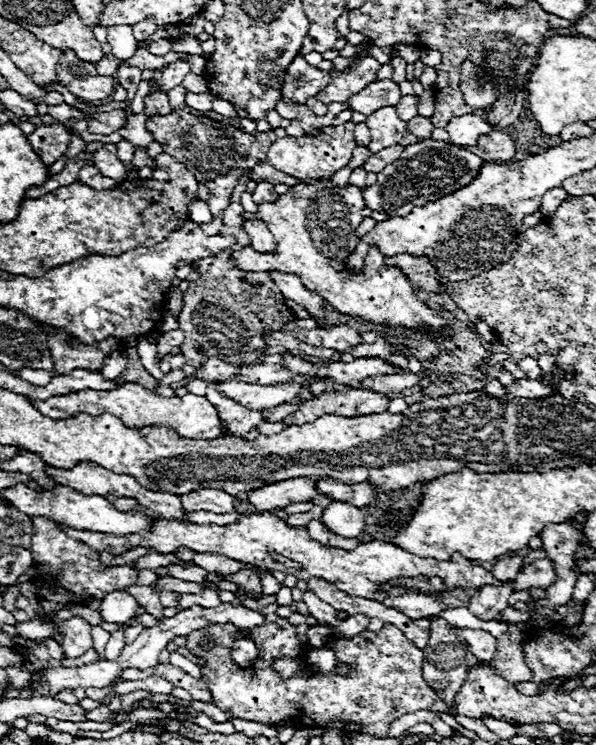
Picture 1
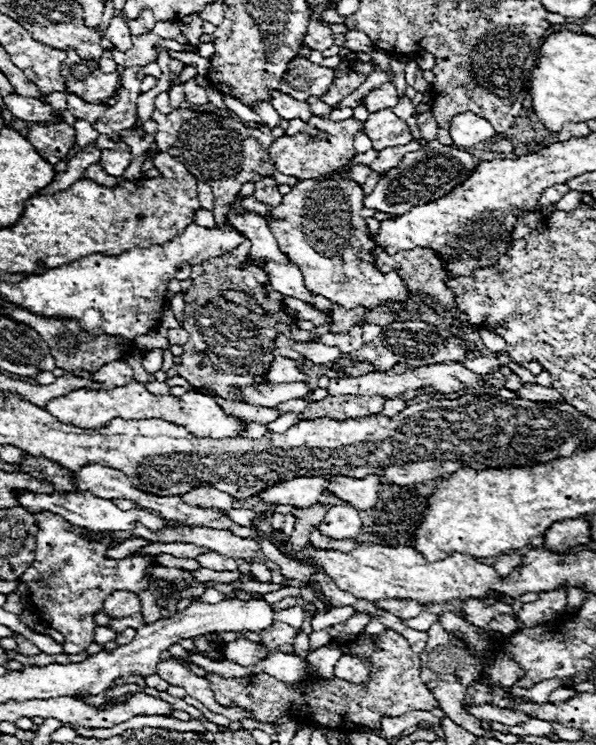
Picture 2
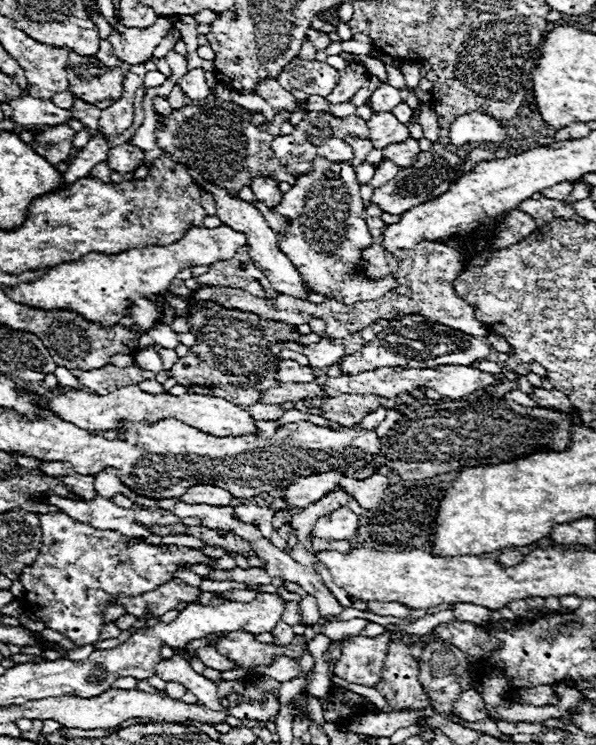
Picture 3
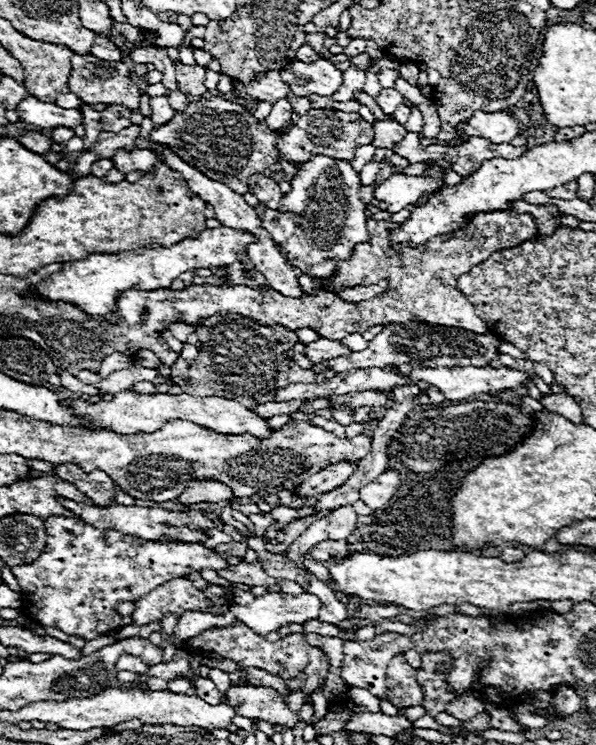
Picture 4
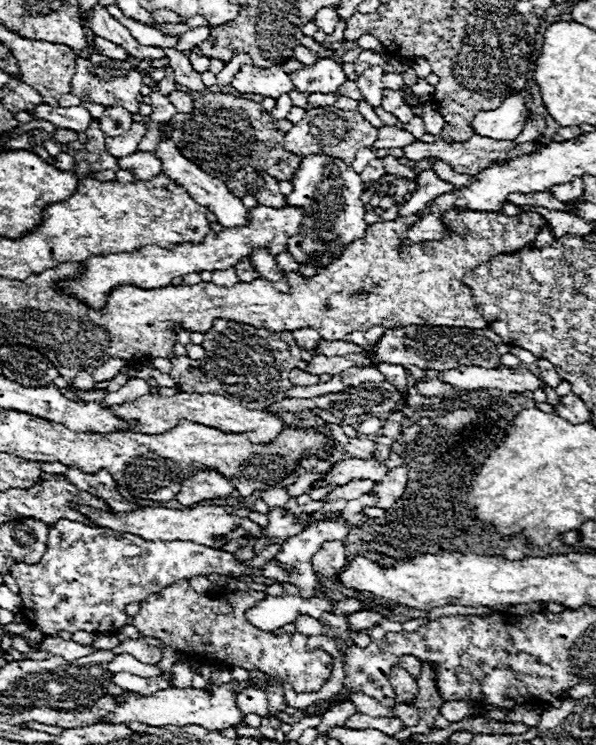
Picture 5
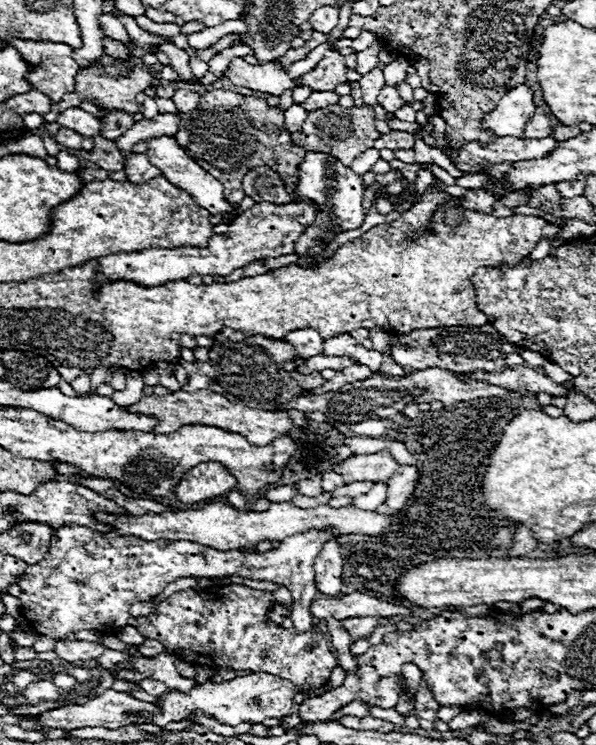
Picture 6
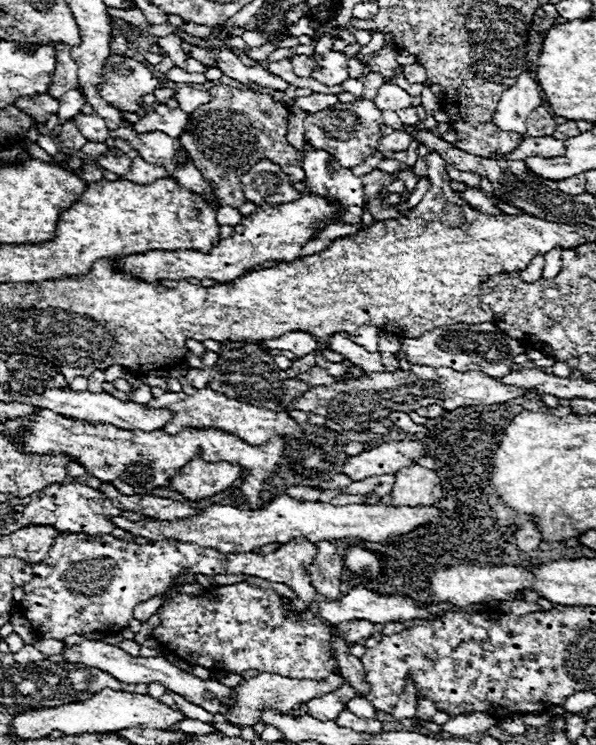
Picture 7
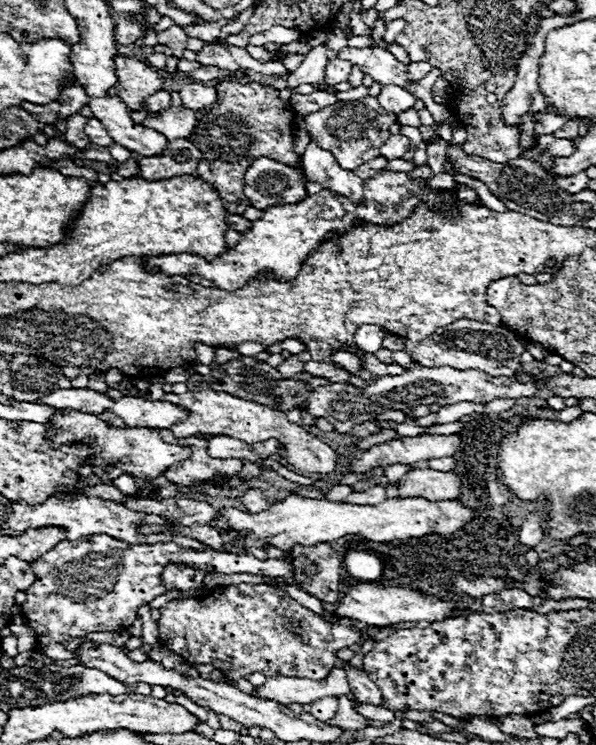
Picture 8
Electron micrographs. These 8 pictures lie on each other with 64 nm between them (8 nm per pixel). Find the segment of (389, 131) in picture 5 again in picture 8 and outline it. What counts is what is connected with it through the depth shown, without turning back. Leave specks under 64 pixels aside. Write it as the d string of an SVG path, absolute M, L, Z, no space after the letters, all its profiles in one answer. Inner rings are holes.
M394 134L382 146L382 156L388 160L394 160L394 158L402 158L408 150L410 150L410 140L404 134Z

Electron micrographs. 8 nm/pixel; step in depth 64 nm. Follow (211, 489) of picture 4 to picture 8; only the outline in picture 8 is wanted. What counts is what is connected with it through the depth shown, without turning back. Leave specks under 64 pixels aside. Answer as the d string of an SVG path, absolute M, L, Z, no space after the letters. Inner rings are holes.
M162 428L158 430L158 434L162 436L164 442L168 444L182 444L186 448L192 450L190 458L172 464L166 468L164 476L174 482L174 484L182 484L182 486L190 486L192 482L202 482L202 480L210 480L214 474L238 474L242 470L242 460L234 460L234 458L212 458L208 454L208 442L200 436L188 436L188 438L176 438L170 430Z

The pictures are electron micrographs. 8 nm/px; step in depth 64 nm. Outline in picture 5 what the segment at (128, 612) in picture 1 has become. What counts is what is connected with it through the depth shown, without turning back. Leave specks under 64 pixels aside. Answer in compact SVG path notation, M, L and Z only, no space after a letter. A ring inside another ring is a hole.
M180 580L168 588L162 590L158 596L150 596L150 600L144 600L140 606L140 612L134 616L134 626L138 628L140 634L148 638L158 638L164 646L172 646L176 652L188 652L184 654L190 660L202 662L202 664L218 664L226 668L244 668L244 670L260 670L264 674L270 674L274 678L280 678L288 682L295 692L316 692L322 688L322 684L330 678L334 658L324 652L322 648L310 650L306 646L308 636L298 634L298 632L284 632L284 634L274 634L274 632L262 632L254 628L246 620L246 610L254 608L258 602L266 598L264 592L256 590L230 590L222 592L220 598L208 598L206 594L198 594L192 590L192 586L186 580Z

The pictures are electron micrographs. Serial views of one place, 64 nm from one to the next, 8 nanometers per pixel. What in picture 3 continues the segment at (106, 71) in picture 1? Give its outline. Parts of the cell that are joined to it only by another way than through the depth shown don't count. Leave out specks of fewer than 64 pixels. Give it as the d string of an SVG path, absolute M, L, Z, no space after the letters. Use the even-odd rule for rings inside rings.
M100 40L100 50L96 52L96 56L98 56L98 60L102 60L104 64L110 64L110 66L114 66L114 64L122 64L114 54L112 54L112 44L108 42L108 40Z

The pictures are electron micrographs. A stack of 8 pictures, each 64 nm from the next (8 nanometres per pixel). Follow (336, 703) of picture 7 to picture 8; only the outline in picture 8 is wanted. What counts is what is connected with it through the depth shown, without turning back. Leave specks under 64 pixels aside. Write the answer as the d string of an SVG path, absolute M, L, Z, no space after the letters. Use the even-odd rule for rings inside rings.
M328 696L326 700L318 700L318 704L310 704L310 714L312 714L314 718L318 718L318 720L324 722L324 720L328 720L330 716L334 716L336 708L338 708L338 700L332 698L332 696Z

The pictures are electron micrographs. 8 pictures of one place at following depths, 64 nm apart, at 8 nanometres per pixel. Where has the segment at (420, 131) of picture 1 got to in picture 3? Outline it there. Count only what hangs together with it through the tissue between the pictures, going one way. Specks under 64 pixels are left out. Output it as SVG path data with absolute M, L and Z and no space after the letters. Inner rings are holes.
M428 104L428 106L422 106L420 110L420 124L422 124L422 130L424 130L424 138L428 140L438 140L438 120L436 120L436 114L434 114L434 106Z

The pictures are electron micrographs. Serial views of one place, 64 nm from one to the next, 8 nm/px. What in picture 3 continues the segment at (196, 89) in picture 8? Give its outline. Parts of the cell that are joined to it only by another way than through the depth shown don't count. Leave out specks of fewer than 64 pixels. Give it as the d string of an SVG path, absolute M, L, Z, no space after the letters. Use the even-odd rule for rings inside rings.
M174 86L174 90L172 90L172 92L170 92L170 96L168 96L170 108L172 108L172 110L180 110L180 108L184 108L184 106L186 106L186 104L184 104L184 100L186 100L184 92L182 92L178 86Z

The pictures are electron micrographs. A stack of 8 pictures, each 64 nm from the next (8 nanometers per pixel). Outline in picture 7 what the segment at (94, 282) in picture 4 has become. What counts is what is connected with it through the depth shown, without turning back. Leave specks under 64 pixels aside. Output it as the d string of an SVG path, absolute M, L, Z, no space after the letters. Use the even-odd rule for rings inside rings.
M302 196L288 204L264 204L256 208L256 214L242 218L234 228L232 238L220 240L210 254L198 250L178 252L144 252L132 256L118 256L116 262L124 272L136 274L144 280L180 280L180 278L210 278L218 284L232 284L242 278L250 268L260 266L268 260L290 264L300 258L300 250L314 238L316 230L324 230L344 212L338 202L330 202L322 196Z

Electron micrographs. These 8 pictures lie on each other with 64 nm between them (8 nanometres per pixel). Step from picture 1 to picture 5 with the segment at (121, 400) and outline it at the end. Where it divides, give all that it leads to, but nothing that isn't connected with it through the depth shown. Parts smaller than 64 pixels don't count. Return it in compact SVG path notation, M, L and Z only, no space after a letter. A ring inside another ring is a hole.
M178 392L174 396L160 396L160 394L144 394L134 402L124 402L124 404L114 404L110 408L116 416L122 416L124 420L140 420L140 426L134 426L132 430L136 432L146 432L146 434L162 434L172 430L180 420L204 424L210 428L218 428L222 432L234 432L234 434L252 434L254 444L268 444L276 440L276 436L284 430L284 422L278 418L278 414L270 414L264 410L248 410L240 406L234 400L228 400L220 394L188 394L188 392Z

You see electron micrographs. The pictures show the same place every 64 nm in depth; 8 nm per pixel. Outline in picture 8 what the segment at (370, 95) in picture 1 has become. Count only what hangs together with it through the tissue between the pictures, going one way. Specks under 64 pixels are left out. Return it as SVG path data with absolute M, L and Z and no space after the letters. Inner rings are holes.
M382 86L378 102L382 104L382 108L386 108L388 112L404 112L408 108L414 108L416 104L416 96L412 96L410 92L406 92L400 86Z

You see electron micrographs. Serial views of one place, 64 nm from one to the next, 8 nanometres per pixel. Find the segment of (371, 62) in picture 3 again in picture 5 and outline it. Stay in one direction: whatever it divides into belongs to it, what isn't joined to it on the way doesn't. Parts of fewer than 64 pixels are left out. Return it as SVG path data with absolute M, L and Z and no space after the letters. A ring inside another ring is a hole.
M384 73L382 82L385 88L390 88L398 91L400 91L402 88L402 92L404 92L404 87L406 85L402 75L396 73Z

